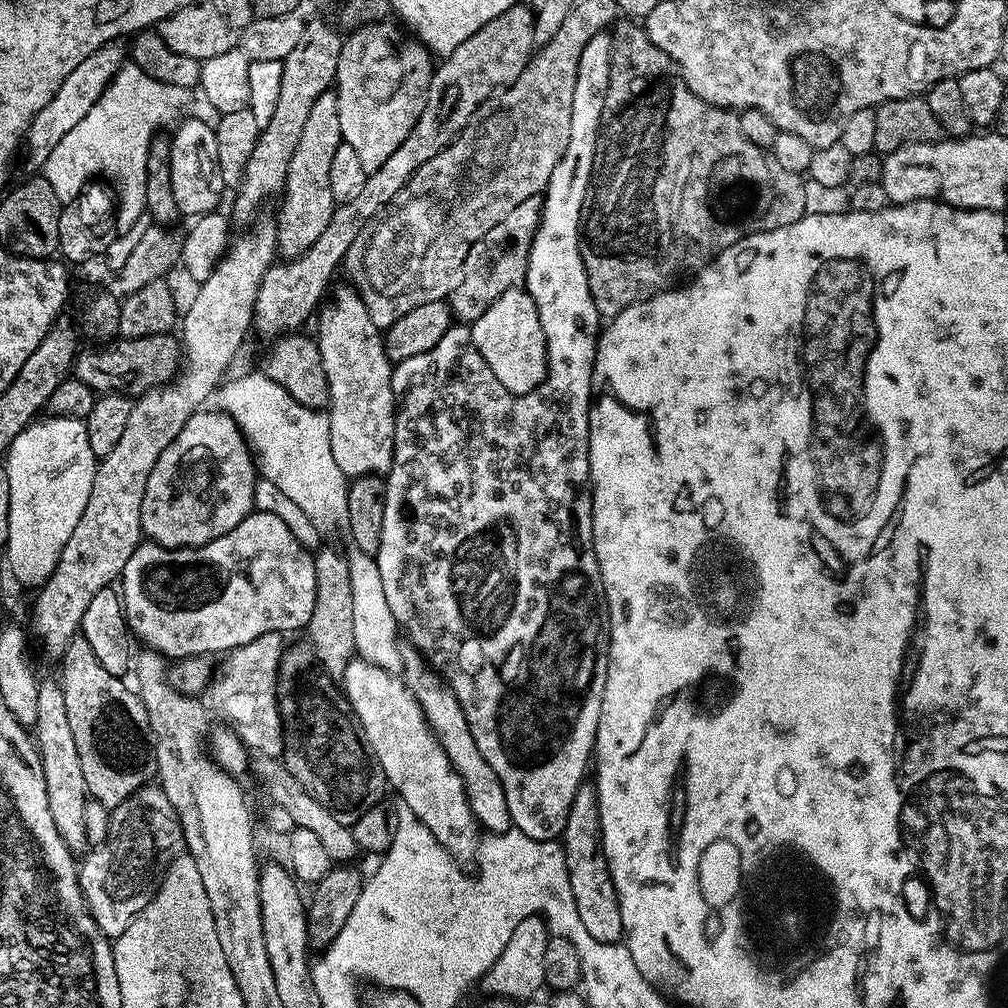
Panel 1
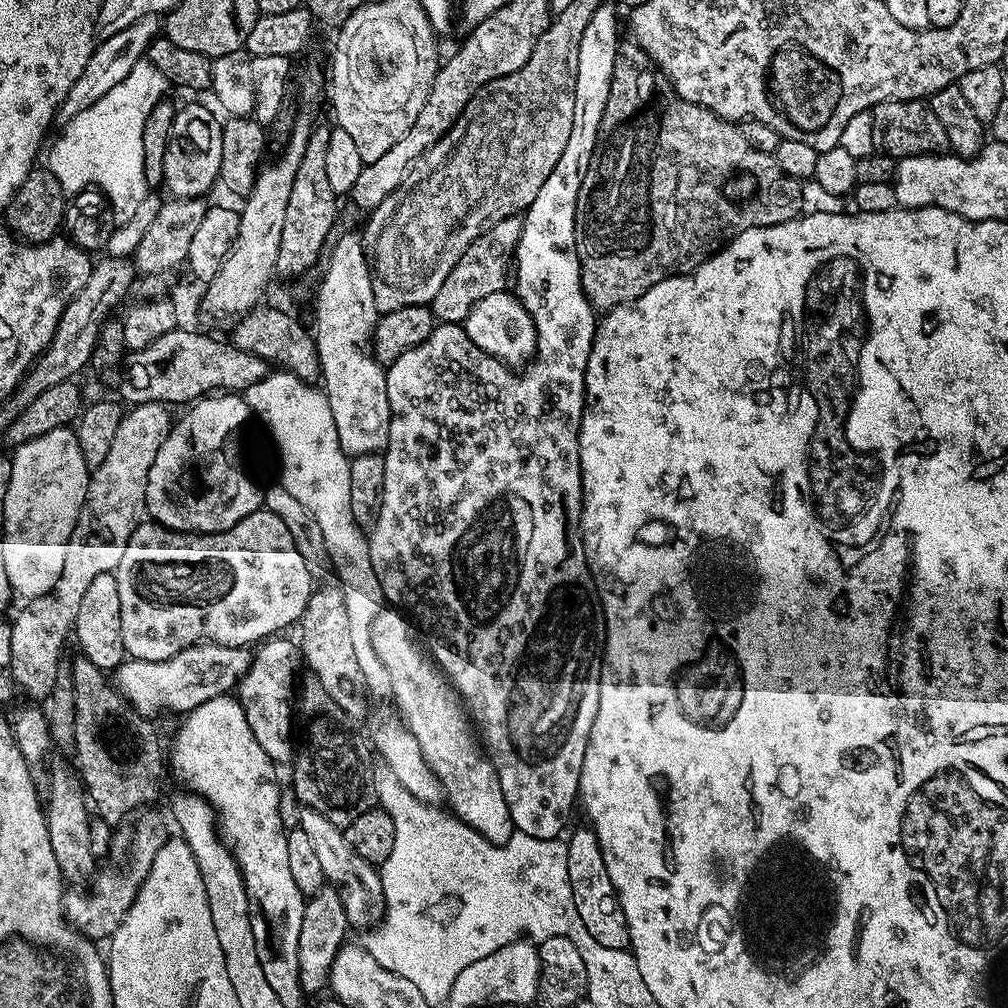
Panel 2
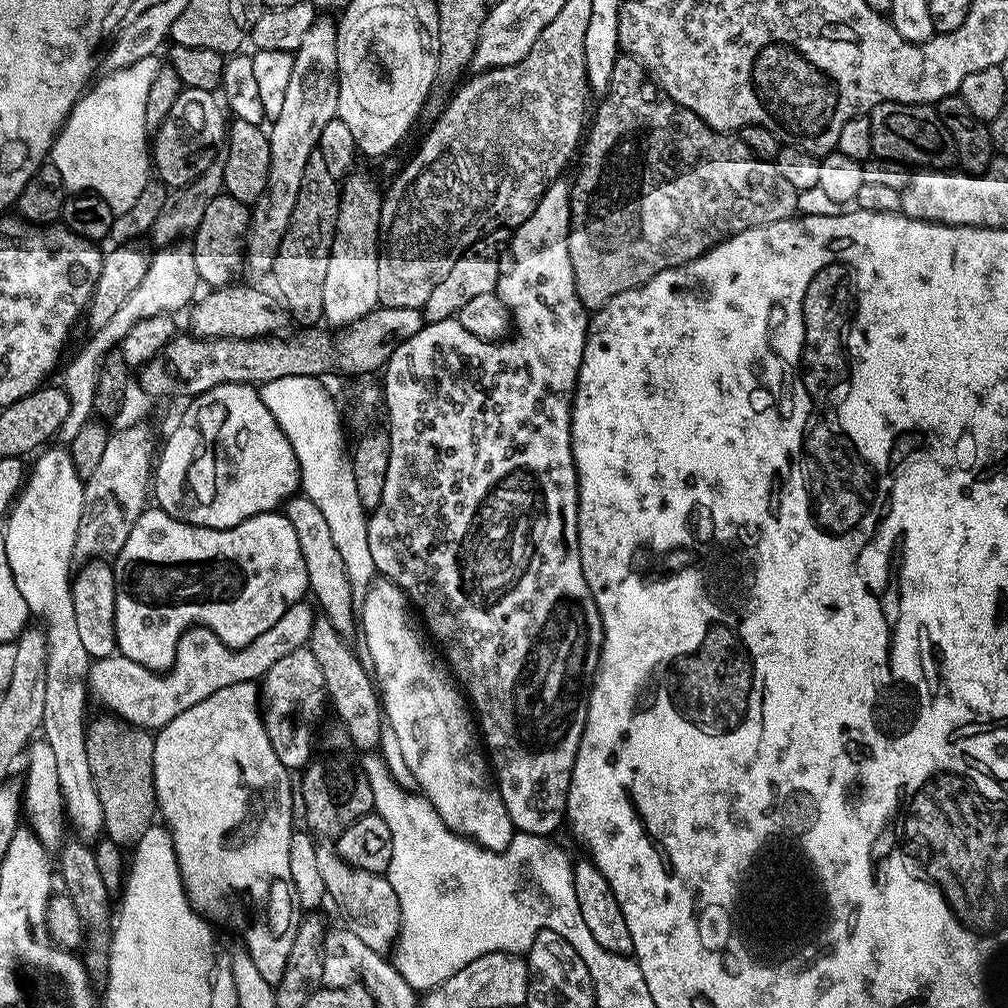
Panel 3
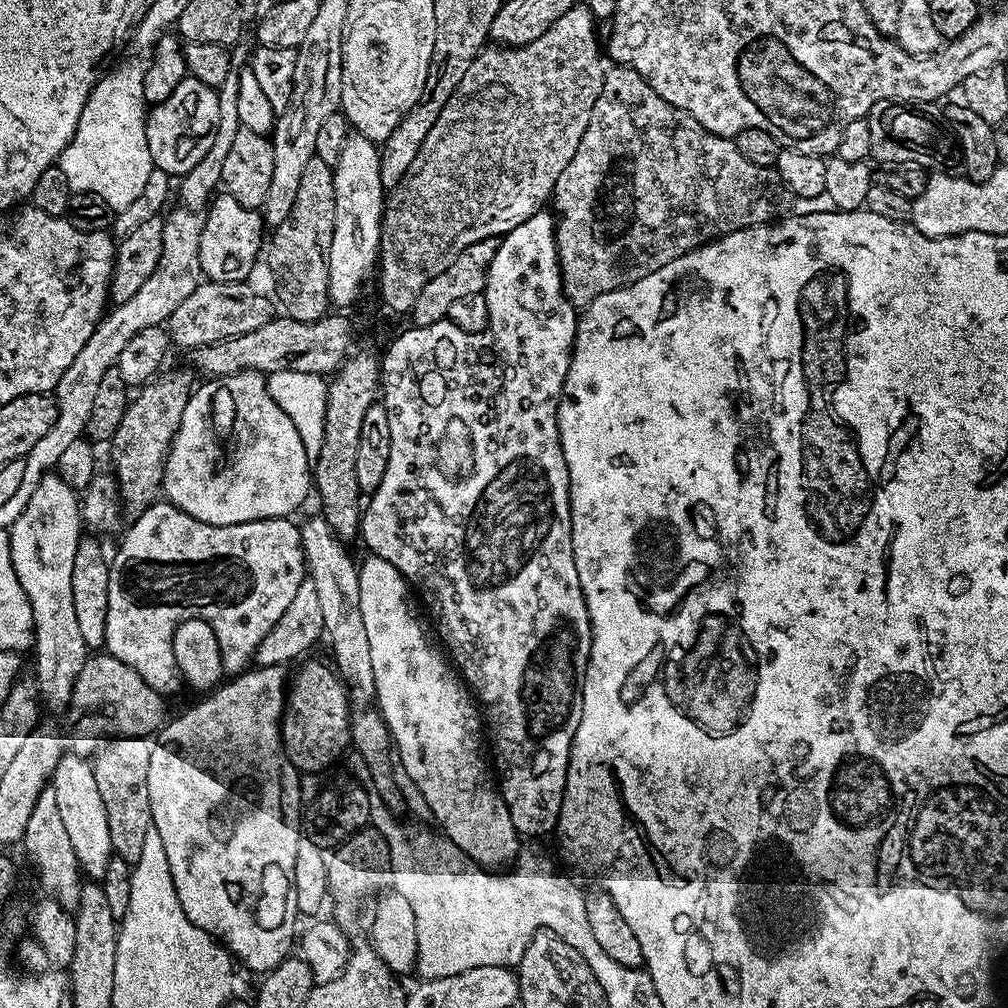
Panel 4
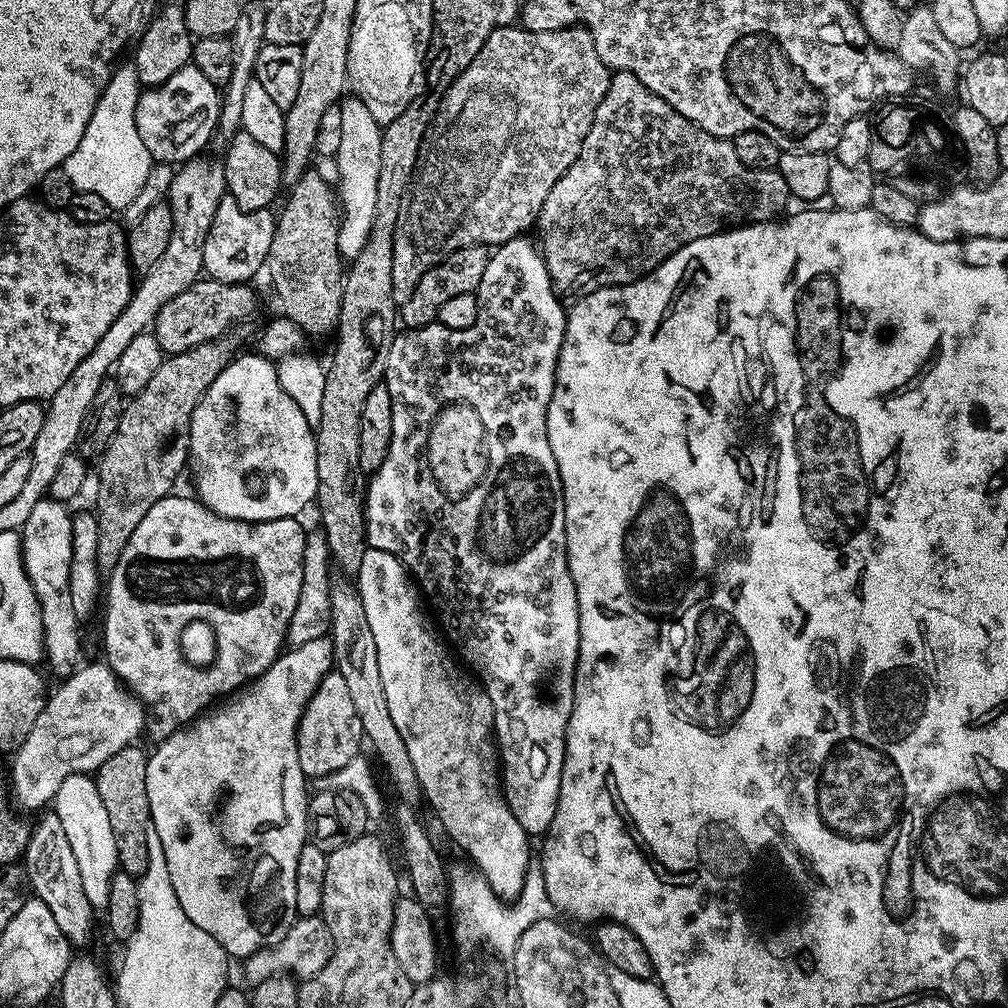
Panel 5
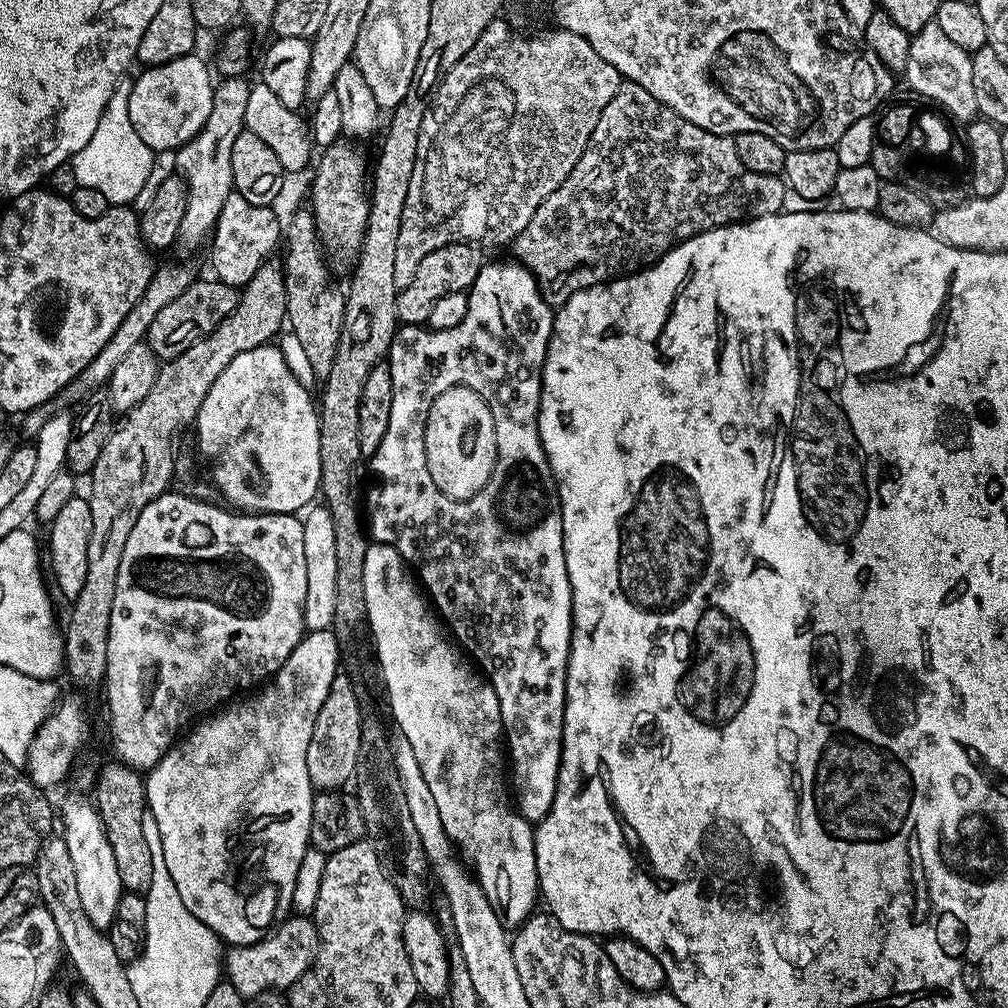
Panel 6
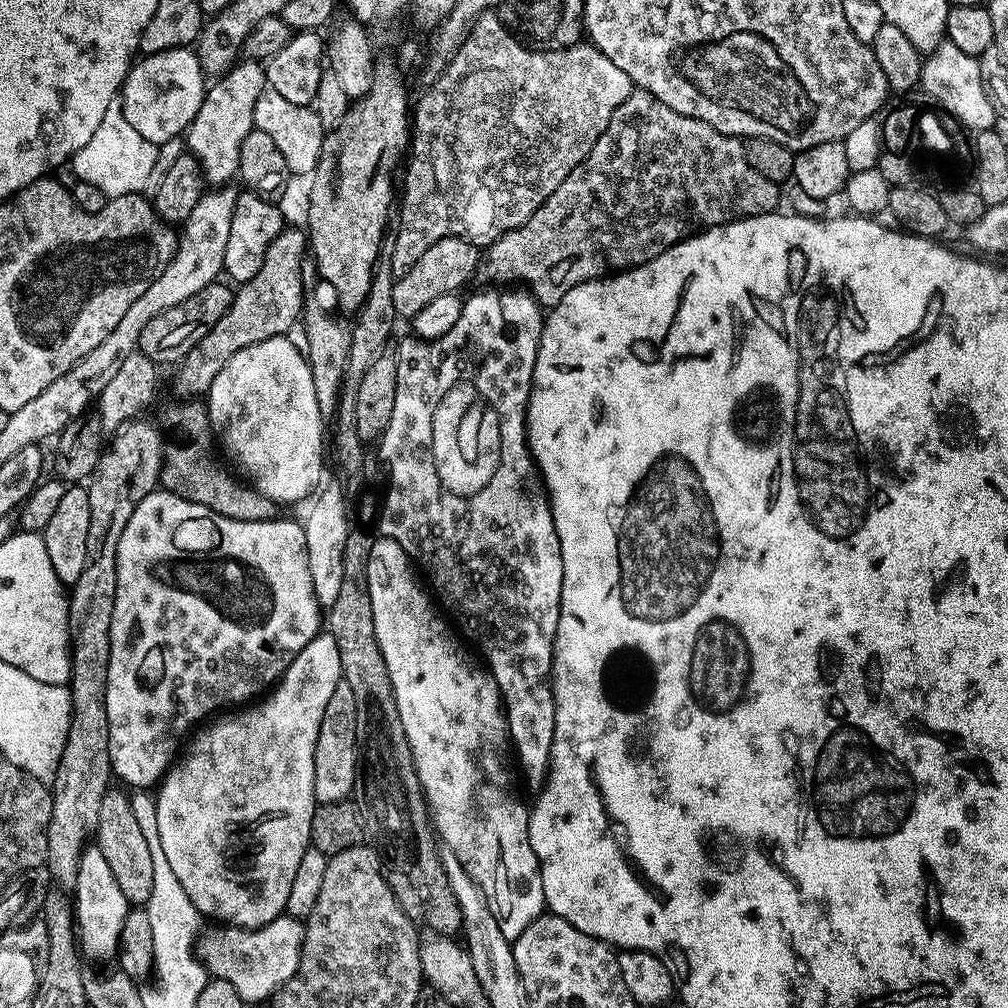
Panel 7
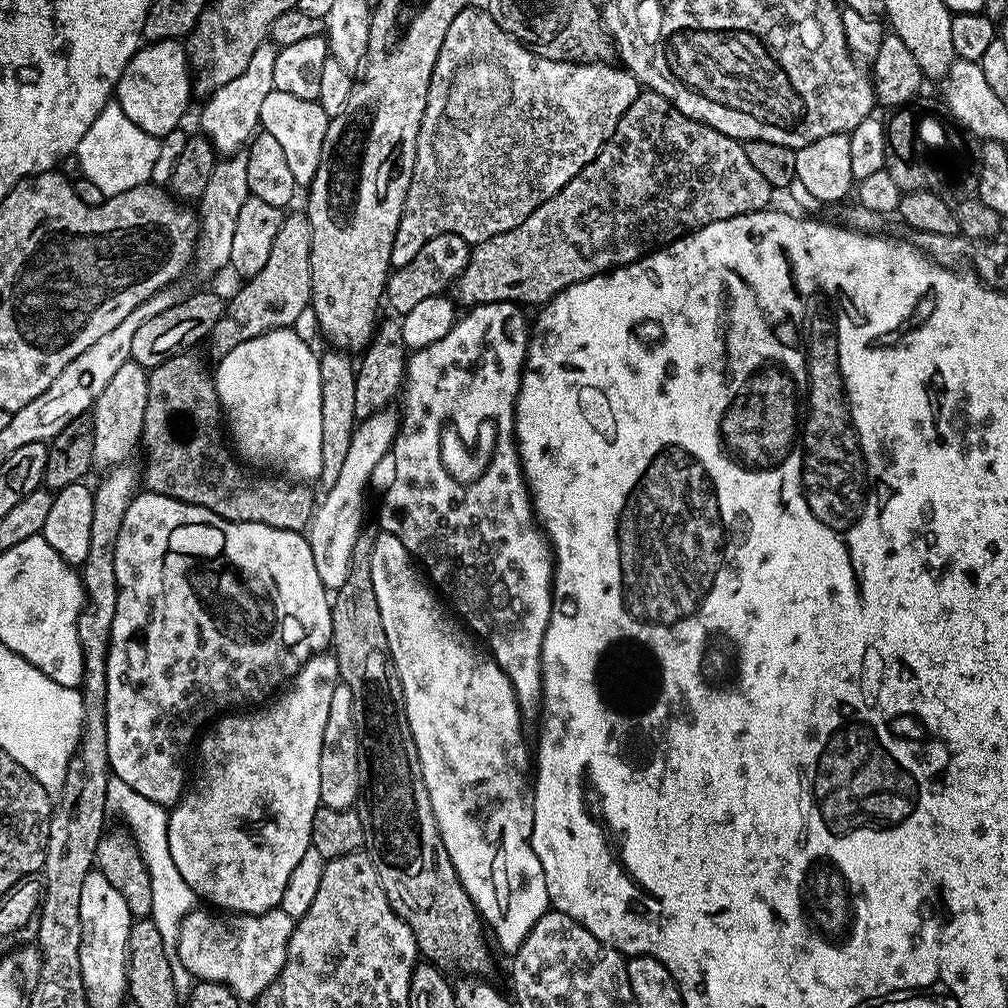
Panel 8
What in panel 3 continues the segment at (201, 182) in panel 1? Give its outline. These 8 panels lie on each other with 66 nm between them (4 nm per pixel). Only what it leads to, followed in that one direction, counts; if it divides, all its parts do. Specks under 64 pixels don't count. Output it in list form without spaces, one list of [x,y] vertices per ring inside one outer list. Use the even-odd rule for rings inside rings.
[[[185,88],[178,94],[178,102],[174,102],[170,114],[166,114],[150,148],[150,160],[161,184],[169,189],[181,188],[203,174],[225,143],[224,116],[226,117],[225,109],[213,93]]]

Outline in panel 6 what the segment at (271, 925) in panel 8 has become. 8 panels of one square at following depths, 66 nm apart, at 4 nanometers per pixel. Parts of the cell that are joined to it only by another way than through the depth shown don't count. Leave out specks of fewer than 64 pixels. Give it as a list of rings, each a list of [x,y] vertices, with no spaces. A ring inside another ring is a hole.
[[[292,914],[257,944],[229,947],[222,956],[222,972],[227,983],[233,984],[245,998],[273,990],[287,990],[292,987],[294,982],[298,982],[298,978],[302,978],[302,974],[311,966],[313,958],[316,957],[318,949],[320,949],[320,935],[316,929],[315,919],[304,914]]]

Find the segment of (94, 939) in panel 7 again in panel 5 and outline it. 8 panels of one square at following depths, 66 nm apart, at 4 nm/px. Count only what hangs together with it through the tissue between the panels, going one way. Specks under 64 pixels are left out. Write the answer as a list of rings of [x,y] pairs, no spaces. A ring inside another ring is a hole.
[[[88,774],[66,778],[66,782],[58,786],[54,810],[58,814],[58,822],[62,822],[66,830],[70,850],[74,850],[86,898],[90,898],[93,909],[107,909],[110,902],[110,882],[112,875],[118,870],[118,842],[114,842],[114,829],[110,826],[110,817],[106,814],[106,805],[102,803],[102,794],[98,794],[95,779]]]

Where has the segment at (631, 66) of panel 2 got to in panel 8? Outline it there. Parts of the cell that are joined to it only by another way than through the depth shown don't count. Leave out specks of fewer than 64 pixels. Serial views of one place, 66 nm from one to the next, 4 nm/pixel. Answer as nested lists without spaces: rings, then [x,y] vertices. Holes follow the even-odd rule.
[[[644,90],[630,106],[630,110],[626,110],[626,114],[622,114],[614,134],[604,143],[604,148],[573,180],[566,182],[566,186],[562,186],[562,190],[558,190],[558,194],[554,194],[545,204],[538,206],[538,210],[534,210],[534,214],[530,214],[530,218],[526,218],[526,222],[514,226],[514,230],[494,234],[494,238],[486,238],[471,249],[468,265],[452,283],[450,296],[464,310],[475,308],[477,304],[493,304],[503,300],[511,300],[512,303],[521,306],[527,306],[527,304],[543,306],[562,290],[582,282],[586,278],[594,278],[613,268],[621,268],[624,264],[640,260],[644,256],[650,255],[651,252],[659,252],[660,249],[667,248],[675,240],[679,240],[681,236],[695,232],[698,228],[705,228],[714,222],[722,222],[726,218],[765,211],[771,205],[768,203],[771,202],[772,195],[774,195],[774,189],[770,182],[766,182],[766,179],[754,170],[753,163],[746,158],[746,150],[741,141],[714,130],[709,124],[703,124],[686,114],[682,114],[669,100],[662,98],[662,94]]]

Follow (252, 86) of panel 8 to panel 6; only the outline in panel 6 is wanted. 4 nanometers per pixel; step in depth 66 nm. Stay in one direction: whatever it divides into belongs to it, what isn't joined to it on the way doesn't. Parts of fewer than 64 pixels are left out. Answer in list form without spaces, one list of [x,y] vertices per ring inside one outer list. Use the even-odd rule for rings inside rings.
[[[244,78],[221,79],[212,94],[212,109],[210,118],[206,118],[206,126],[202,126],[202,130],[193,140],[175,151],[176,172],[188,187],[186,214],[182,214],[182,226],[178,230],[179,247],[196,248],[203,240],[205,243],[210,229],[215,227],[218,214],[222,210],[222,202],[226,202],[226,198],[234,190],[234,170],[230,170],[230,153],[234,151],[234,138],[238,138],[238,134],[245,131],[249,87],[249,81],[244,81]]]

